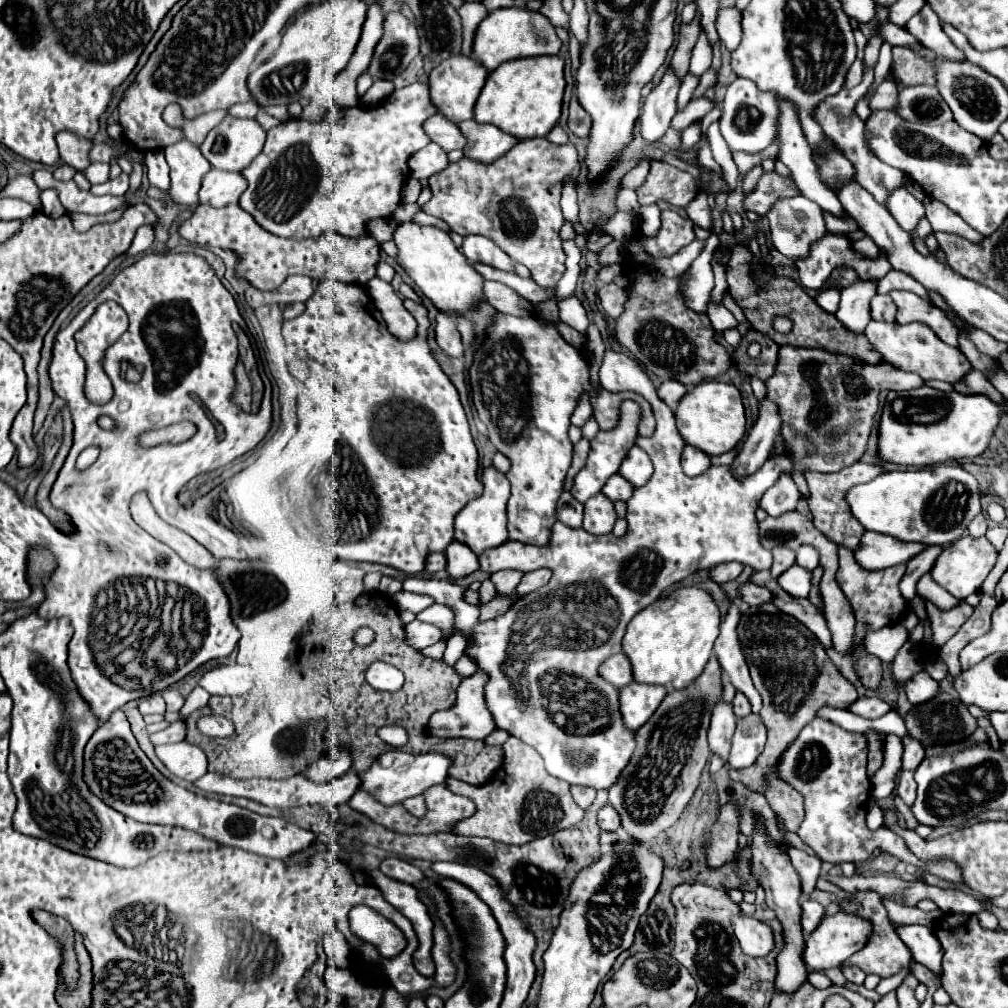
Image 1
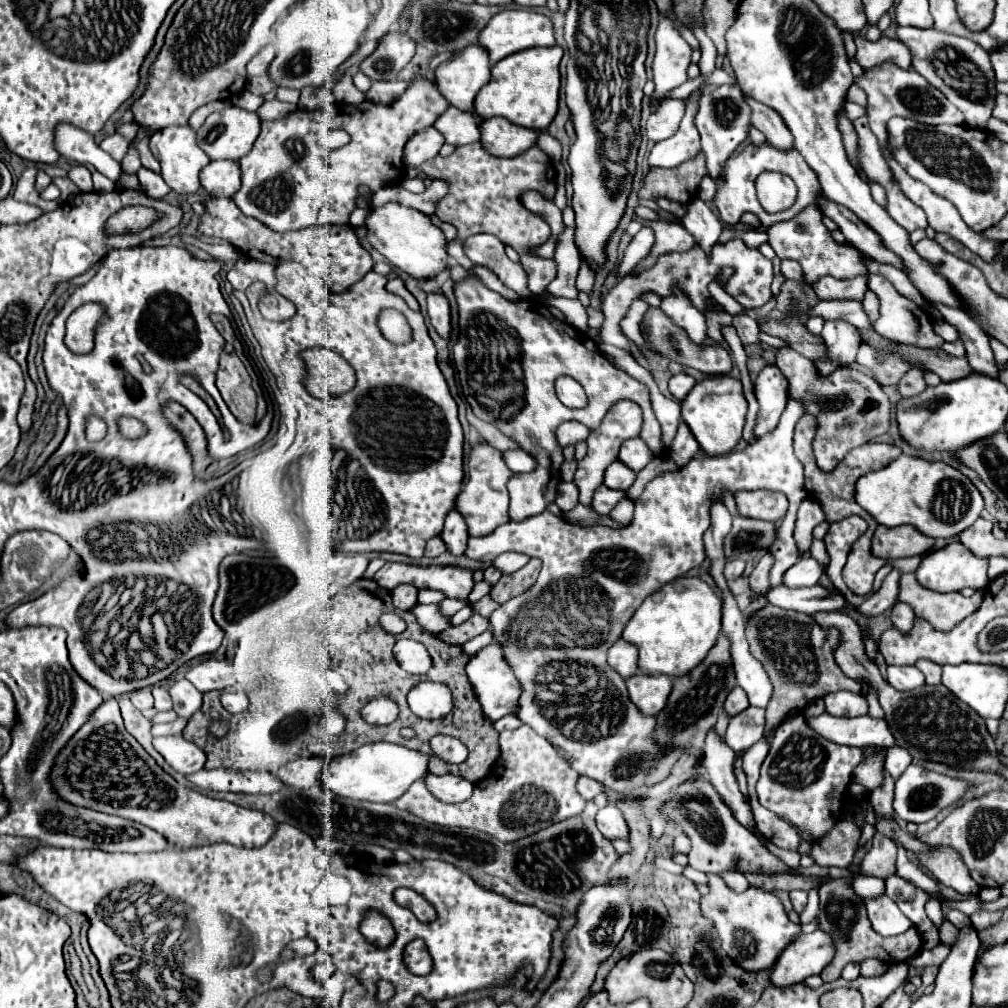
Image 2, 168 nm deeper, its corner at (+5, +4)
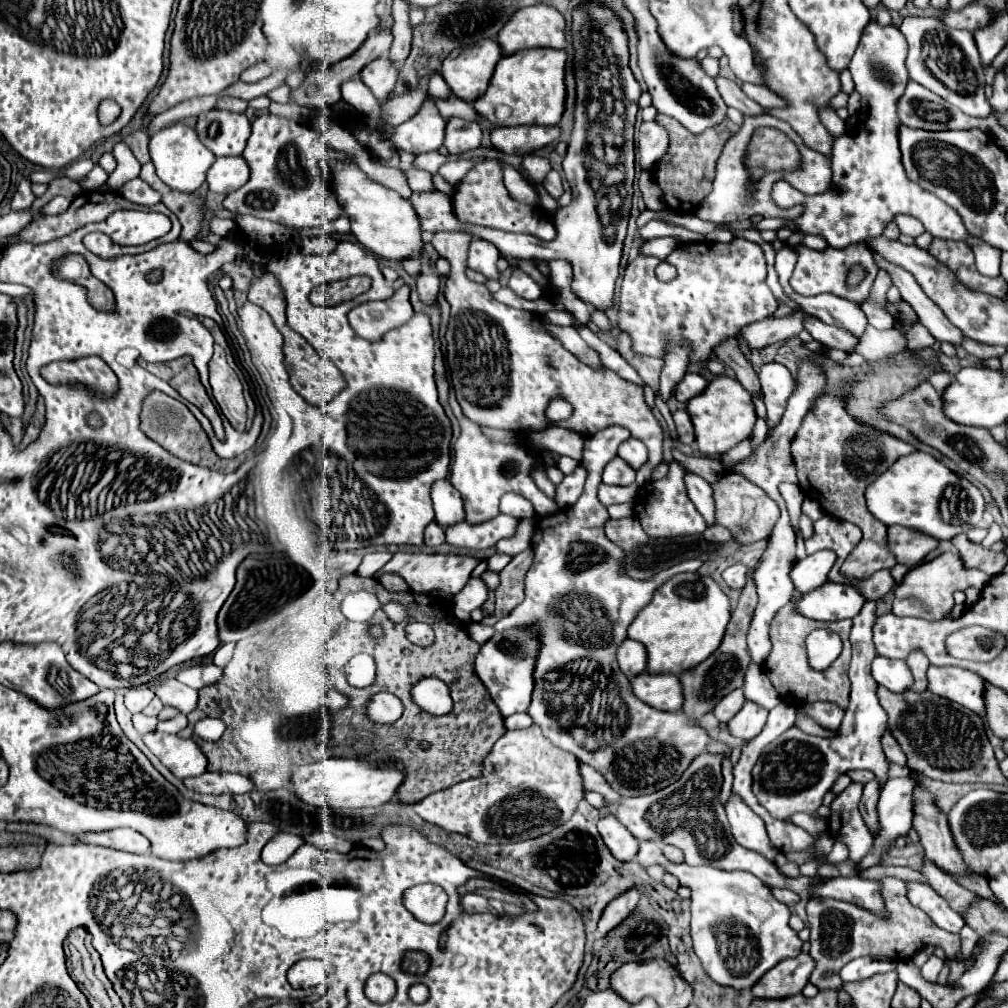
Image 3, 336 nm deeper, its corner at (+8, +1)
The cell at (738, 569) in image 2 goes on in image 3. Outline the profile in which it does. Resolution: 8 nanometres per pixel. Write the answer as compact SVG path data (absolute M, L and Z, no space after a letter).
M733 565L723 571L723 579L731 589L743 589L747 581L747 567L745 565Z

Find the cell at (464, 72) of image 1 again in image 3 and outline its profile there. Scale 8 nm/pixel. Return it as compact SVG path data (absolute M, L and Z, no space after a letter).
M485 39L479 45L451 53L451 57L443 61L441 75L449 83L455 97L463 101L475 101L487 89L501 55L499 43Z

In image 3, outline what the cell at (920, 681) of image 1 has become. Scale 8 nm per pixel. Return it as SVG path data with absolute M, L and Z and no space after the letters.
M877 655L871 665L871 675L877 685L893 693L905 693L907 685L911 685L911 671L907 669L905 661L893 661Z

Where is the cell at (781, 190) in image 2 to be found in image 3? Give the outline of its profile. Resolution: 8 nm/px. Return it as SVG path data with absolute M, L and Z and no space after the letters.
M877 21L867 23L863 29L859 47L851 59L849 71L855 81L855 91L861 95L859 127L851 135L835 137L833 141L833 181L831 189L819 195L801 195L797 189L785 181L775 183L773 199L777 205L803 205L805 211L793 223L805 235L819 235L827 245L841 249L851 243L865 241L867 237L877 237L883 233L885 225L893 221L899 213L919 219L927 233L939 239L965 241L977 261L979 273L987 277L999 275L999 249L983 243L981 239L967 233L959 213L949 205L943 205L935 195L927 193L917 183L909 181L901 165L899 151L899 117L897 101L905 93L909 75L905 67L907 41L903 33L893 25L879 25Z

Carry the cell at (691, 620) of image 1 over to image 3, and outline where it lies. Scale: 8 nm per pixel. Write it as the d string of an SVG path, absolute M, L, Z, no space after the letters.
M679 573L663 583L655 591L651 603L639 611L635 621L629 625L629 637L647 647L649 673L679 675L697 667L721 645L729 619L729 597L709 575Z

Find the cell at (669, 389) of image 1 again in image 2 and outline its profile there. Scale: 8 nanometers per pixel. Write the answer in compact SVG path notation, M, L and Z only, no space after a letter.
M678 374L678 376L672 376L670 382L668 382L668 388L670 388L670 394L676 398L676 400L684 400L684 396L694 388L696 380L688 374Z

